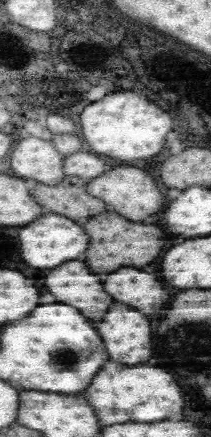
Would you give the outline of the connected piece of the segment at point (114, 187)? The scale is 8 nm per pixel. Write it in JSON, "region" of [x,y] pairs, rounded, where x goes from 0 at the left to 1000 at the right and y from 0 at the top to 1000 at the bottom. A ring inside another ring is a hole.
{"region":[[[555,380],[526,394],[498,394],[498,403],[469,403],[460,412],[422,412],[422,439],[460,449],[469,458],[498,458],[517,471],[545,471],[545,485],[573,494],[611,494],[611,503],[678,508],[706,494],[735,494],[782,471],[782,449],[744,430],[735,412],[687,398],[687,389],[640,380]]]}

